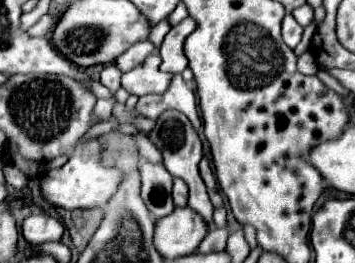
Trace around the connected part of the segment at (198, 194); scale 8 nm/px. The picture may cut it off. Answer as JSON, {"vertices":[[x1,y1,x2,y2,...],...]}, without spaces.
{"vertices":[[167,110,157,118,155,128,145,136,161,150,163,160,165,160,165,168,169,170,169,174,183,178,185,184,189,186,189,208,193,208,197,214,201,214,205,218,205,222,209,226,213,226,213,204,207,196,205,182,199,176,199,162,203,158,203,144,201,144,197,132,193,130,189,118,177,110]]}

